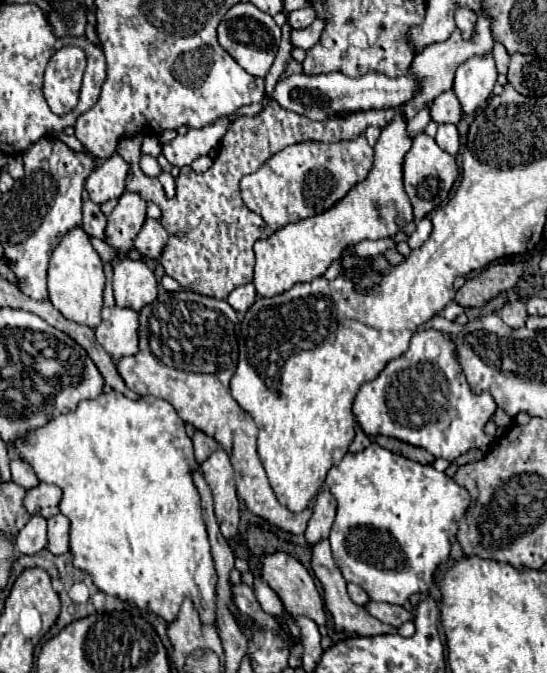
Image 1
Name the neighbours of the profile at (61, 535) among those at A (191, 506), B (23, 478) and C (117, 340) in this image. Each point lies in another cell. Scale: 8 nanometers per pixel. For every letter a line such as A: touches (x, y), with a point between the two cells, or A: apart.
A: touches (69, 528)
B: apart
C: apart

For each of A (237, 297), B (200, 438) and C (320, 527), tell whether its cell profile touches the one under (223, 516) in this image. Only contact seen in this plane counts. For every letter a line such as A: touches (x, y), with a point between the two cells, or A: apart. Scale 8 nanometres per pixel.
A: apart
B: touches (209, 456)
C: apart

